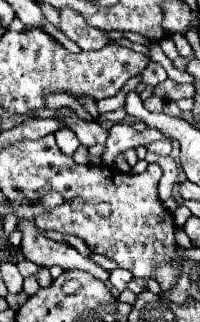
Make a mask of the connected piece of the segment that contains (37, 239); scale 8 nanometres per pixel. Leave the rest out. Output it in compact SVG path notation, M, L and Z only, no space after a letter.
M17 218L17 226L23 228L23 242L21 242L21 250L25 254L25 258L37 266L61 266L63 270L83 270L103 282L109 280L109 272L103 270L101 266L97 266L91 258L81 256L73 246L65 244L65 242L51 242L47 238L43 238L37 230L37 226L33 226L31 222L25 222L21 218Z

